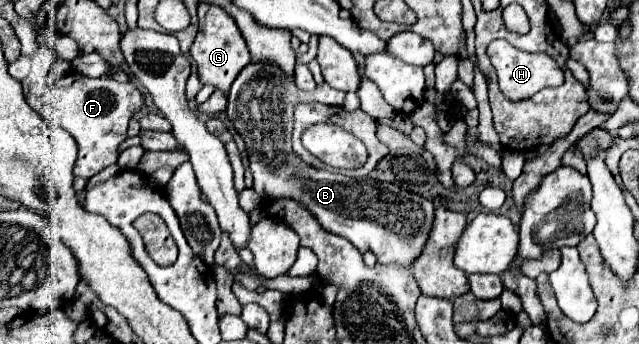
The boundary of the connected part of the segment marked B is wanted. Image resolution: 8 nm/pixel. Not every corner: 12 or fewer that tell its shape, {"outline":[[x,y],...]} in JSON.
{"outline":[[249,62],[227,118],[261,198],[293,200],[379,264],[413,266],[433,202],[305,164],[277,64]]}

